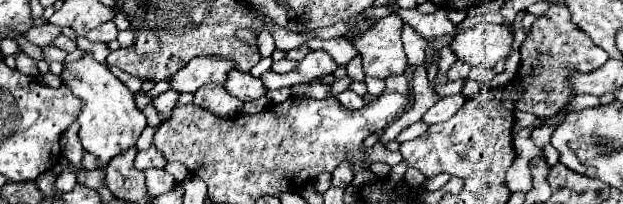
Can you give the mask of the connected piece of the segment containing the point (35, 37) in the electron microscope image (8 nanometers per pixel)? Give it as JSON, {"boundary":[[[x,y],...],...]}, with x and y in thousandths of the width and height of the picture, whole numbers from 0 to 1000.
{"boundary":[[[88,118],[53,127],[53,137],[47,137],[47,147],[40,157],[40,186],[43,186],[47,206],[53,206],[56,225],[69,235],[69,225],[79,225],[79,216],[85,206],[85,186],[88,186],[95,157],[98,157],[98,137],[88,127]]]}

